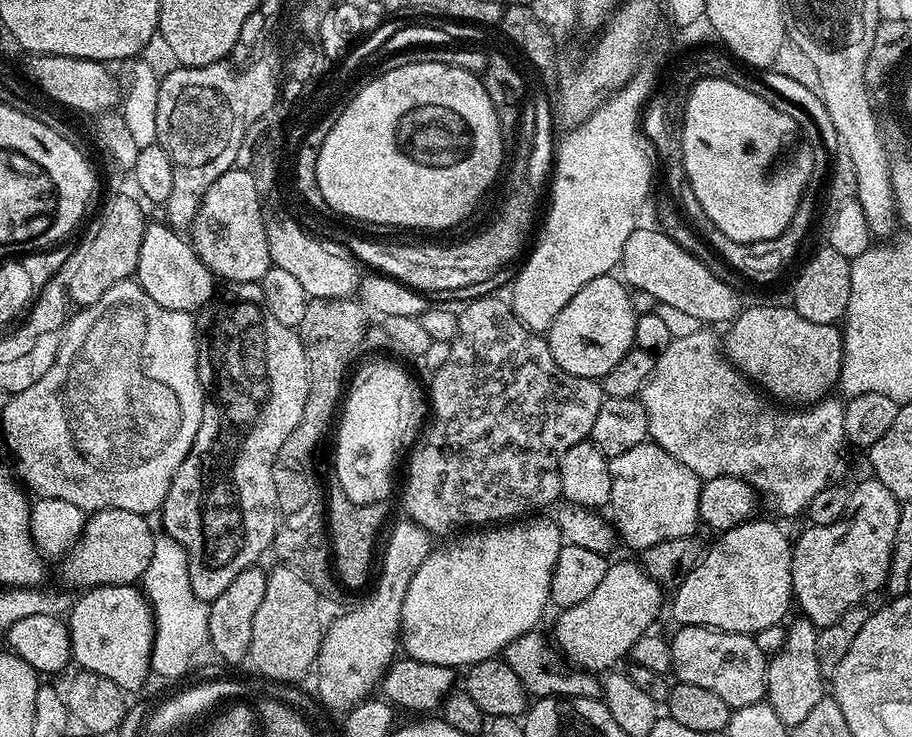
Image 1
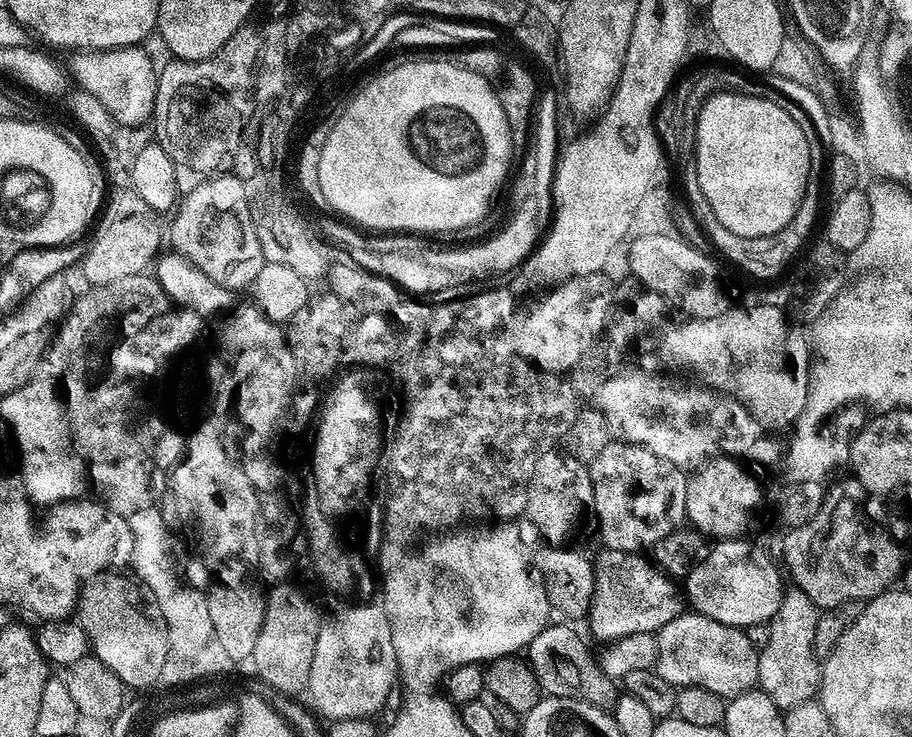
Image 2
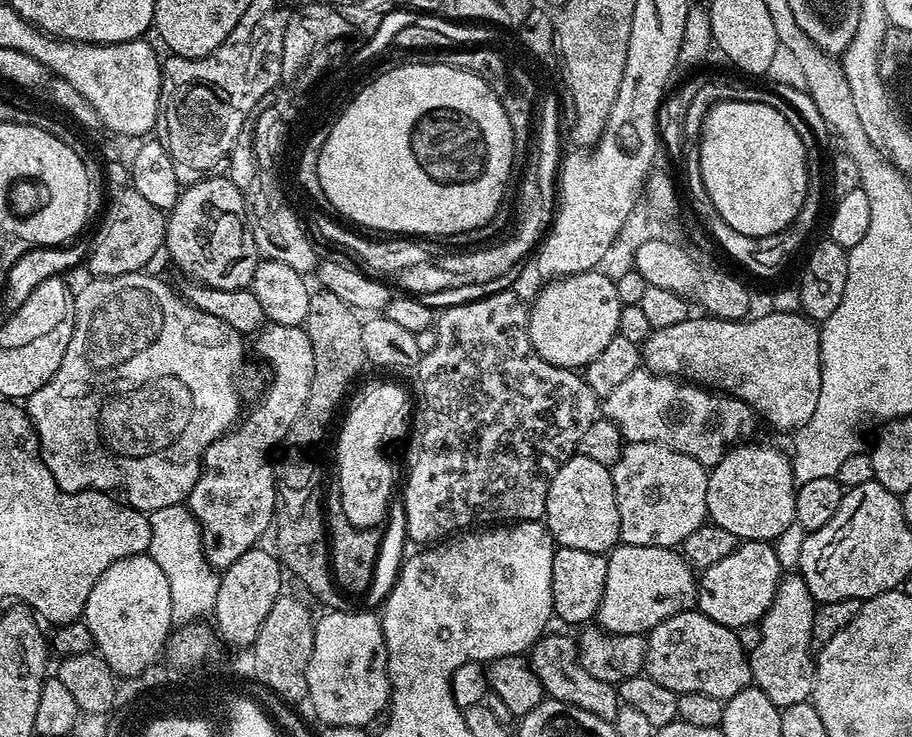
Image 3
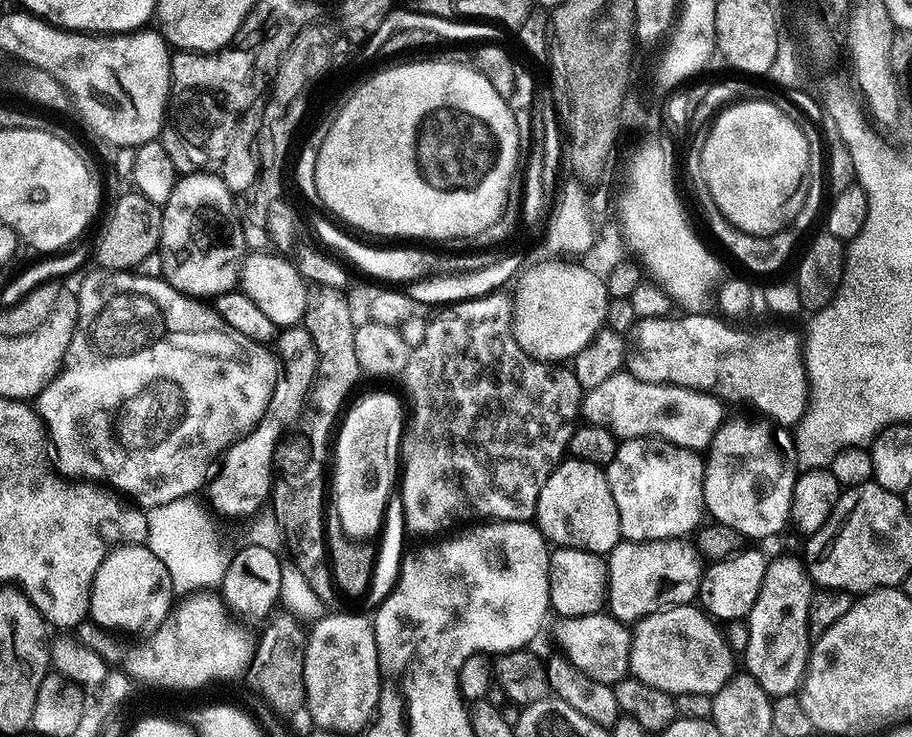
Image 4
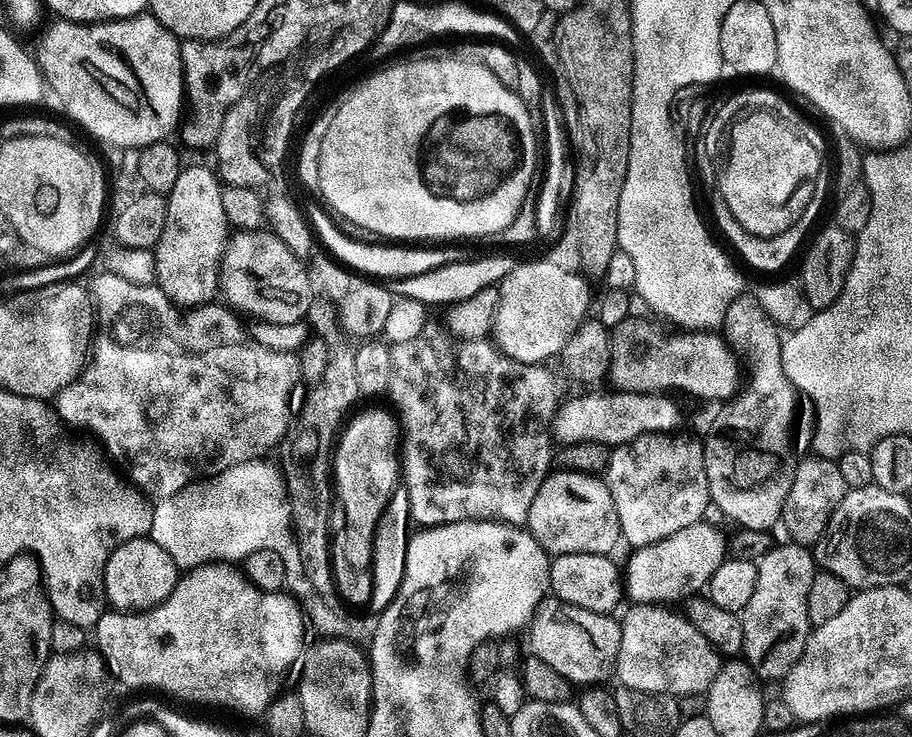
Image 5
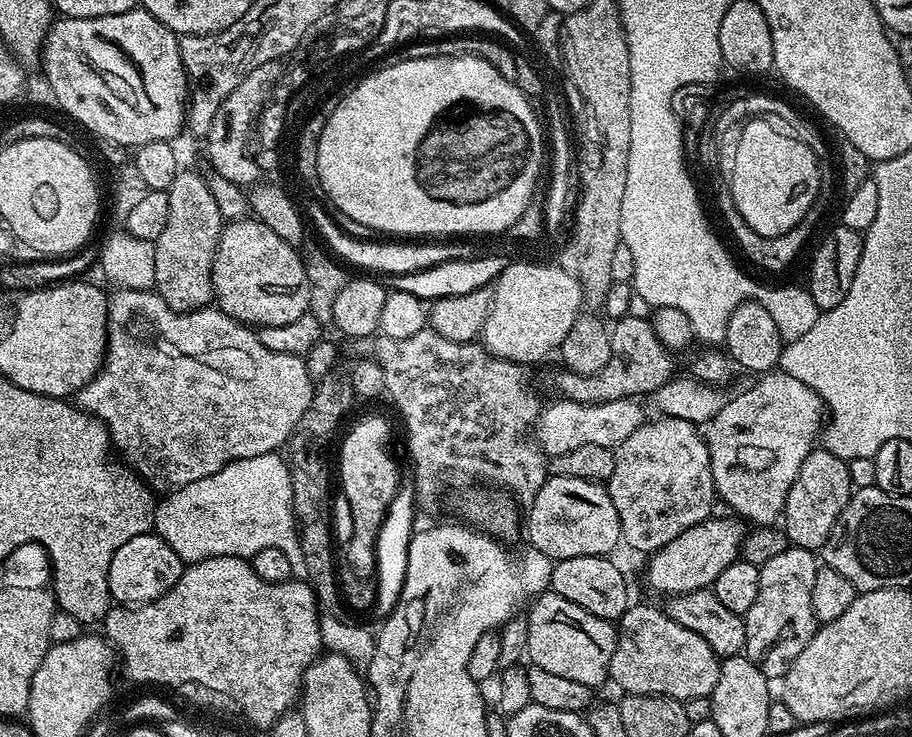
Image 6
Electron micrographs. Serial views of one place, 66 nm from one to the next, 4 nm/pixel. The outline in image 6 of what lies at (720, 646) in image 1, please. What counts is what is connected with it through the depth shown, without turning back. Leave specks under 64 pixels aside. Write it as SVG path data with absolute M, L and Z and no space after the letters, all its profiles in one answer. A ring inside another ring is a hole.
M633 603L618 621L611 679L628 694L669 696L675 700L711 697L718 686L721 657L706 640L679 625L663 607Z

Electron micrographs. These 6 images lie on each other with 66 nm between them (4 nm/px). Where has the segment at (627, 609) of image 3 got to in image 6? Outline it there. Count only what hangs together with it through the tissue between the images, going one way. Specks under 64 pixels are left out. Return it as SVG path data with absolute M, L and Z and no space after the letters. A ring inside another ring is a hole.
M739 519L703 520L698 526L690 526L674 542L666 542L648 560L648 584L656 592L665 592L665 597L685 595L690 591L711 589L713 582L740 556L740 543L746 535L746 528Z

